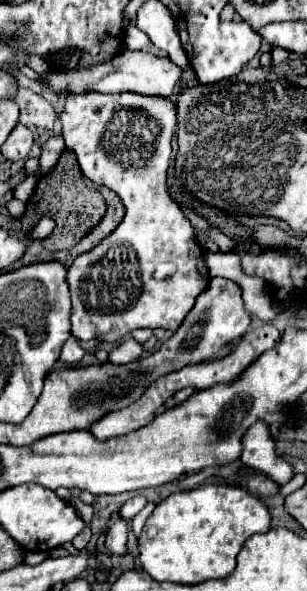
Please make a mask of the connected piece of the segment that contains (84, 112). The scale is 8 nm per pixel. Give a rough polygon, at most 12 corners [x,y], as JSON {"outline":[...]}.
{"outline":[[69,94],[65,144],[117,192],[67,272],[71,334],[175,332],[209,282],[167,192],[175,104]]}

